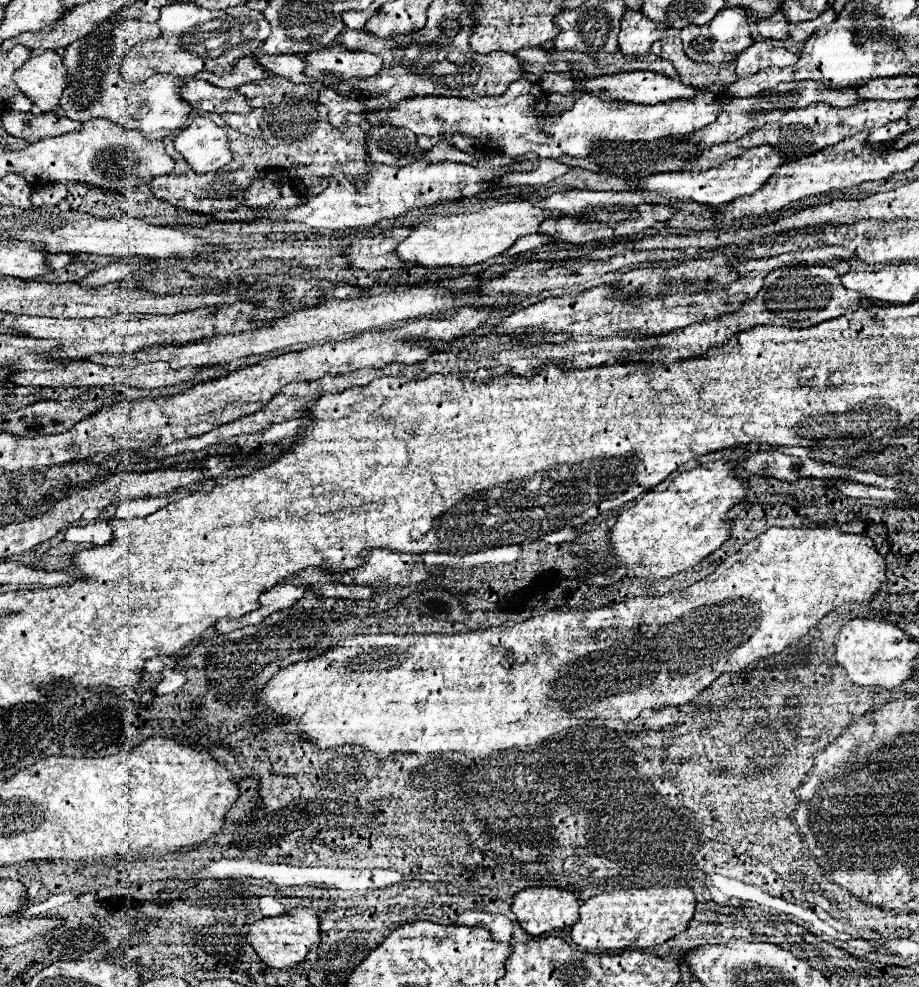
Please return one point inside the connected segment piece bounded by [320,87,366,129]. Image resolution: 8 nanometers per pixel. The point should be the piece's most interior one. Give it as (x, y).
(344, 109)

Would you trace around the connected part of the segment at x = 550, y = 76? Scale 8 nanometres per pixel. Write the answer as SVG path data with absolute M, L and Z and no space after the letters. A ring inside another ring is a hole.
M544 73L538 85L544 89L544 93L570 93L580 97L580 91L574 87L570 73Z

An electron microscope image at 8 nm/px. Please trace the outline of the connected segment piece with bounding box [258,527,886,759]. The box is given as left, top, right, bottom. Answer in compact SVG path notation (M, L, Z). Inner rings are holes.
M770 527L750 543L746 543L740 551L730 555L726 561L722 561L714 573L700 579L698 583L678 589L664 595L640 595L640 597L628 597L620 603L610 603L600 609L550 609L542 615L530 617L528 621L516 623L516 625L498 625L490 629L478 629L470 633L454 633L454 635L442 635L442 633L430 633L430 635L354 635L340 639L332 649L328 649L324 655L318 655L314 659L304 659L298 663L292 663L284 669L280 669L264 687L258 691L260 705L270 707L278 719L286 721L288 731L304 733L318 749L332 749L342 745L360 745L368 751L372 751L378 759L384 759L390 753L398 751L412 751L418 755L440 755L440 753L466 753L468 757L486 757L498 751L512 751L514 747L532 747L534 743L544 743L546 737L560 733L570 727L578 727L582 721L600 719L600 721L634 721L640 717L640 711L644 709L660 709L666 705L686 705L692 701L700 691L704 691L714 679L718 679L724 673L736 673L744 667L748 667L752 661L766 659L770 655L776 655L784 651L788 645L804 637L824 615L840 607L842 603L868 603L876 593L878 585L886 579L884 575L884 559L874 549L874 543L870 537L854 535L854 533L842 533L838 529L784 529L784 527ZM640 627L648 627L646 633L636 633ZM516 655L514 665L506 669L502 663L504 659L512 659Z

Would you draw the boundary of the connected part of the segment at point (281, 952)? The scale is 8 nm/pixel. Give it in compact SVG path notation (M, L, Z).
M298 907L292 909L280 917L268 917L268 919L260 919L256 923L250 925L248 929L248 943L254 947L254 951L260 955L260 959L274 969L290 969L300 965L310 947L320 943L320 921L318 915L314 913L314 909L308 907Z

